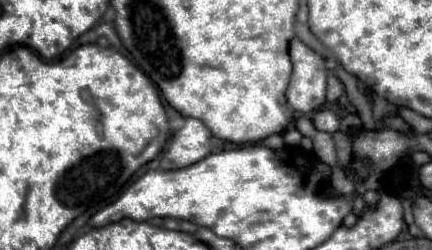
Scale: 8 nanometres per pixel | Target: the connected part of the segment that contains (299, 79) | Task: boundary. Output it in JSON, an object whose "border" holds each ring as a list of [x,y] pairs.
{"border":[[[294,38],[290,42],[290,58],[294,72],[286,92],[288,104],[302,114],[320,110],[326,102],[326,66],[322,56]]]}

